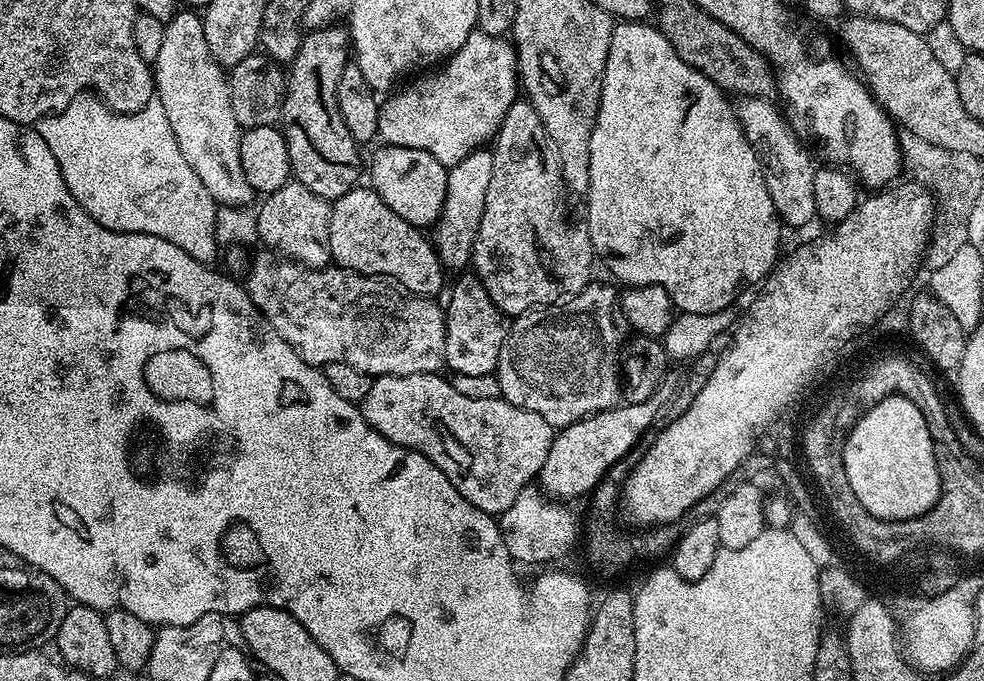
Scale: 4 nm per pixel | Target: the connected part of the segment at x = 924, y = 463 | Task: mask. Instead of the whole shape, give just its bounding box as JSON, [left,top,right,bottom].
[843,396,941,520]

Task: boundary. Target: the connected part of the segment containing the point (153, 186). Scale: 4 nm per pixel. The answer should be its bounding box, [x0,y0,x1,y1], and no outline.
[38,91,218,262]

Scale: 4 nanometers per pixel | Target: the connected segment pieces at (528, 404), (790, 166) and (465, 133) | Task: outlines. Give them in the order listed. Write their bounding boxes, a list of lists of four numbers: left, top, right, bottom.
[[494,283,622,430],[735,96,817,228],[378,30,517,166]]

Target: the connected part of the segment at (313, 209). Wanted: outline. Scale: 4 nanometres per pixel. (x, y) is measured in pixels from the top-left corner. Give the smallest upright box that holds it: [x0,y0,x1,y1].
[257,178,333,268]

